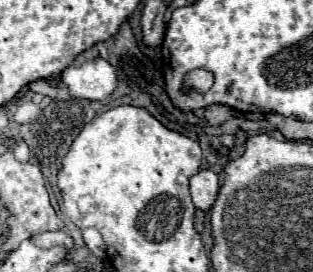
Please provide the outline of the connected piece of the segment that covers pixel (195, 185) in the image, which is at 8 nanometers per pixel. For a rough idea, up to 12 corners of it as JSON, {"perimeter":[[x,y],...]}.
{"perimeter":[[212,170],[190,178],[192,202],[208,212],[218,198],[220,182]]}

